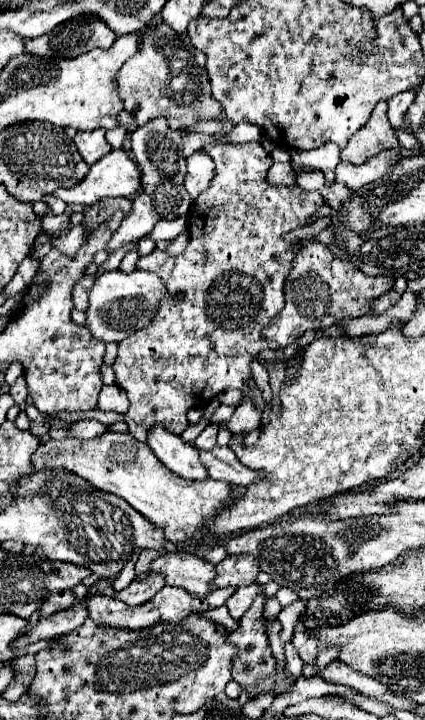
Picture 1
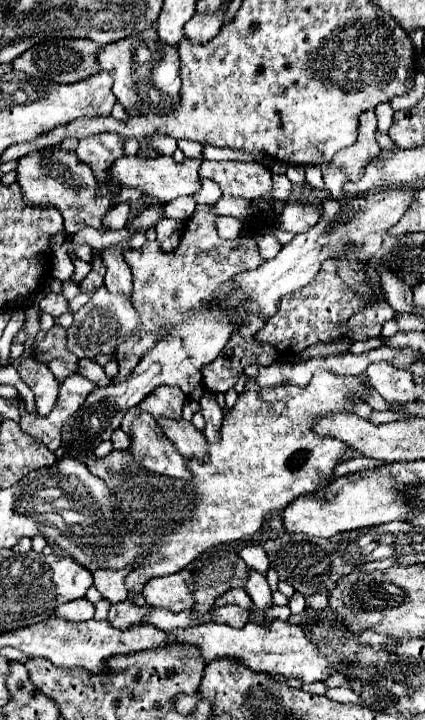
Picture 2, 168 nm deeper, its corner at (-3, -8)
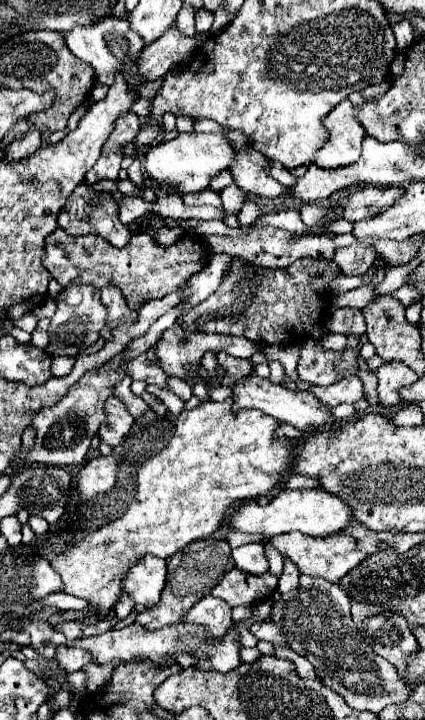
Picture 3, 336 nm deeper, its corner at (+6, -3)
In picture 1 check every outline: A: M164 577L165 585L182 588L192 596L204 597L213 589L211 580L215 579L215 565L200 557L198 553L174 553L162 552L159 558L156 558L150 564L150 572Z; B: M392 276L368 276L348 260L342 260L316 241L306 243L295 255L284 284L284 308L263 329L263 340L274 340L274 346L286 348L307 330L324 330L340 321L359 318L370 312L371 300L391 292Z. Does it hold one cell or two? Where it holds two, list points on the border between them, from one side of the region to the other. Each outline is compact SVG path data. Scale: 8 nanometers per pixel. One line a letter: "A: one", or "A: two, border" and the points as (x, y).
A: one
B: one

